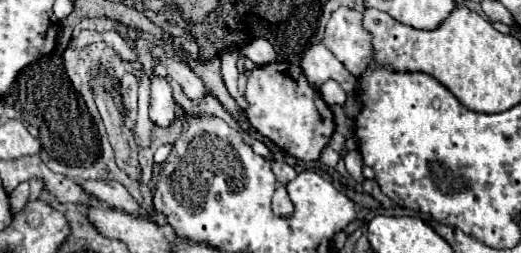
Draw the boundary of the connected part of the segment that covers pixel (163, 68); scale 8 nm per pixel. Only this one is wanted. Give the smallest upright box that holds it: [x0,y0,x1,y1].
[155,60,209,100]

